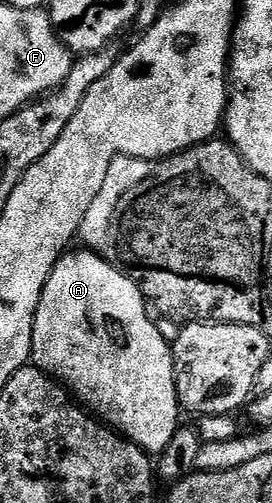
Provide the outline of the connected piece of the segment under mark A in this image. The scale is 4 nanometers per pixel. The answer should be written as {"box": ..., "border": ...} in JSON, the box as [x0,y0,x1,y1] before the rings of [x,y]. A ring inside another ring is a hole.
{"box":[30,250,181,454],"border":[[[71,250],[60,256],[45,282],[33,322],[30,363],[62,382],[76,397],[79,395],[100,421],[132,440],[144,452],[161,454],[181,427],[177,360],[172,345],[169,340],[167,344],[158,326],[151,321],[148,301],[126,271],[113,266],[110,259],[102,260],[98,251],[82,251]]]}

